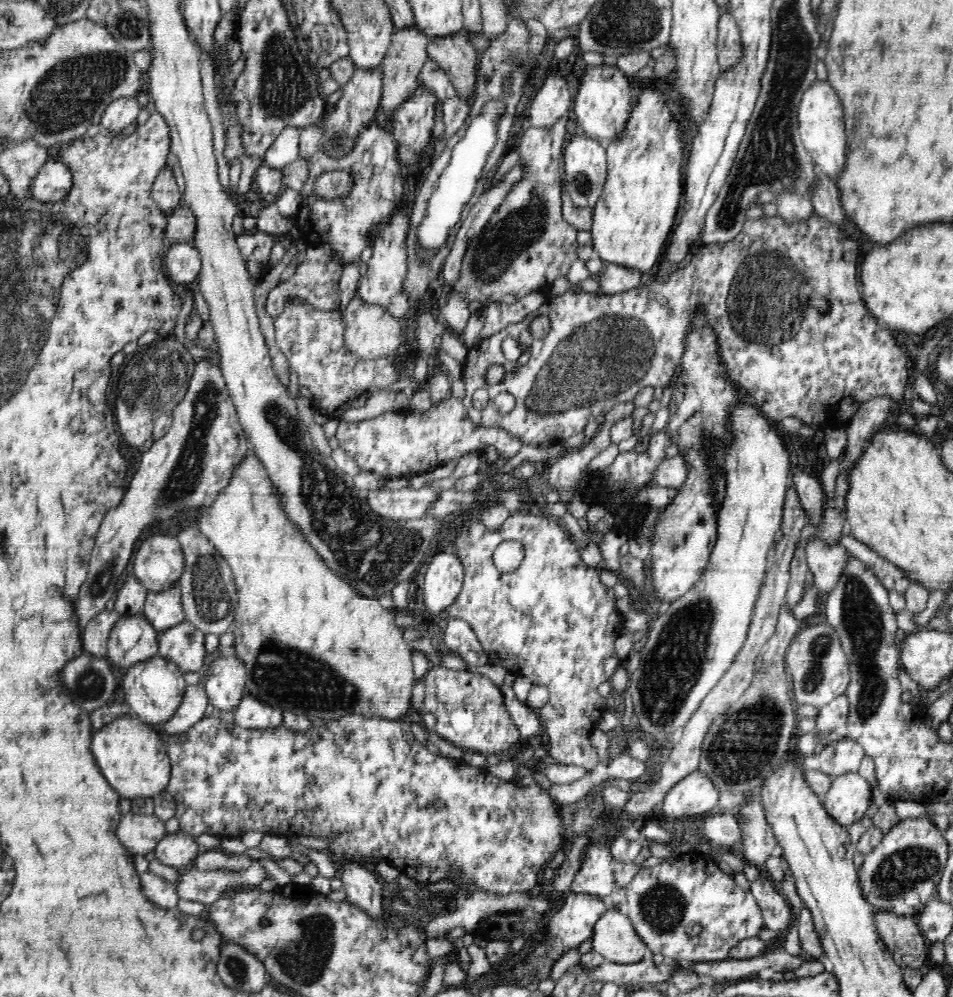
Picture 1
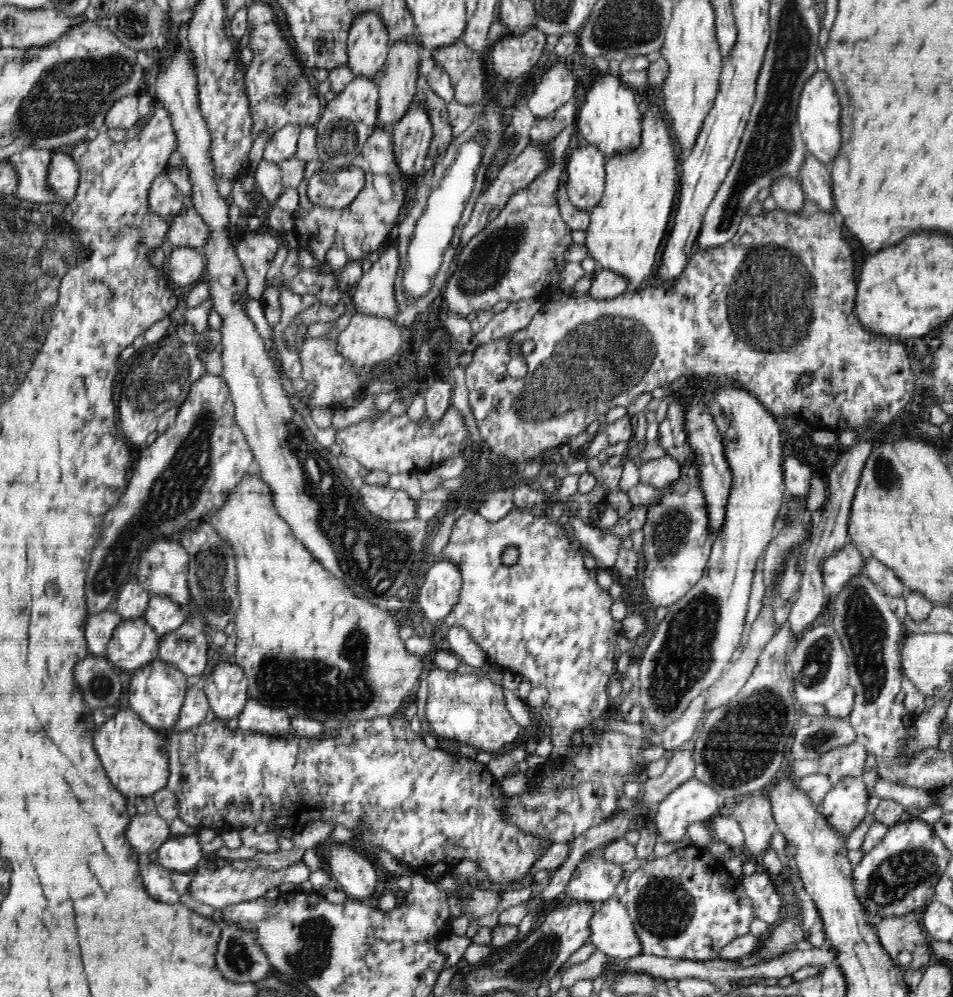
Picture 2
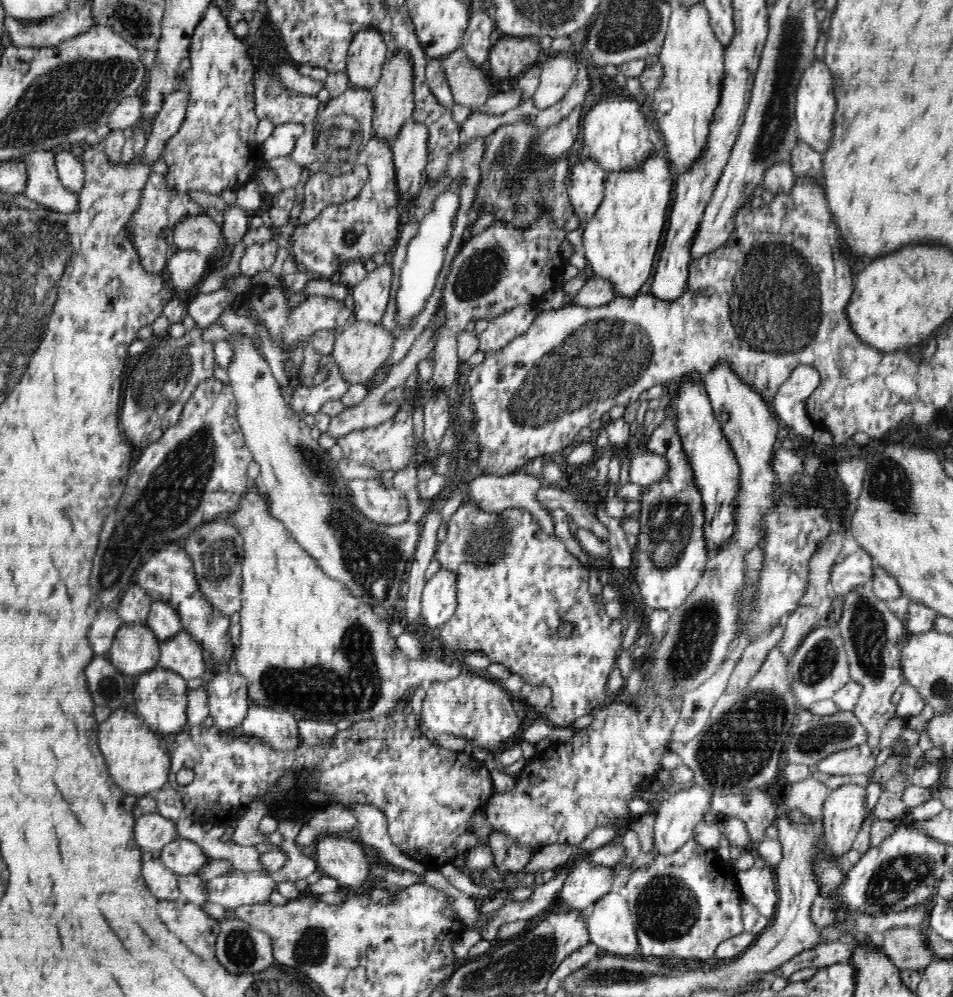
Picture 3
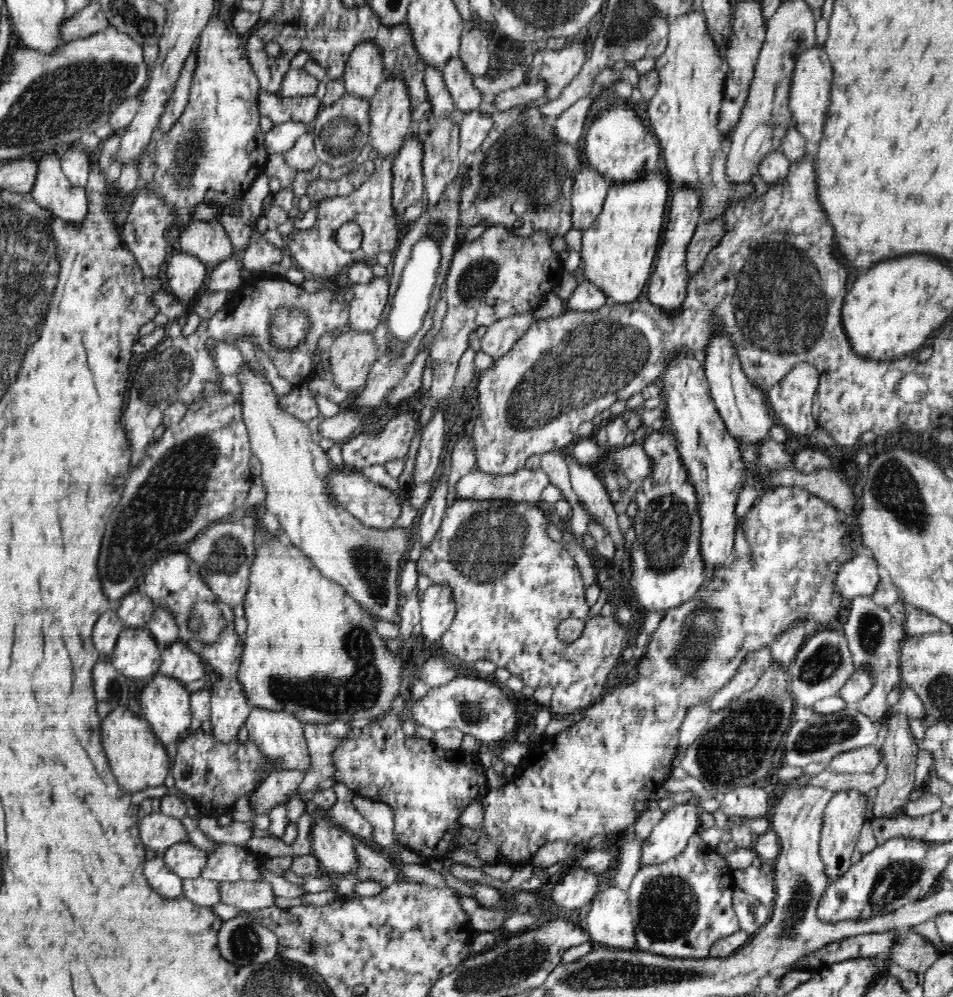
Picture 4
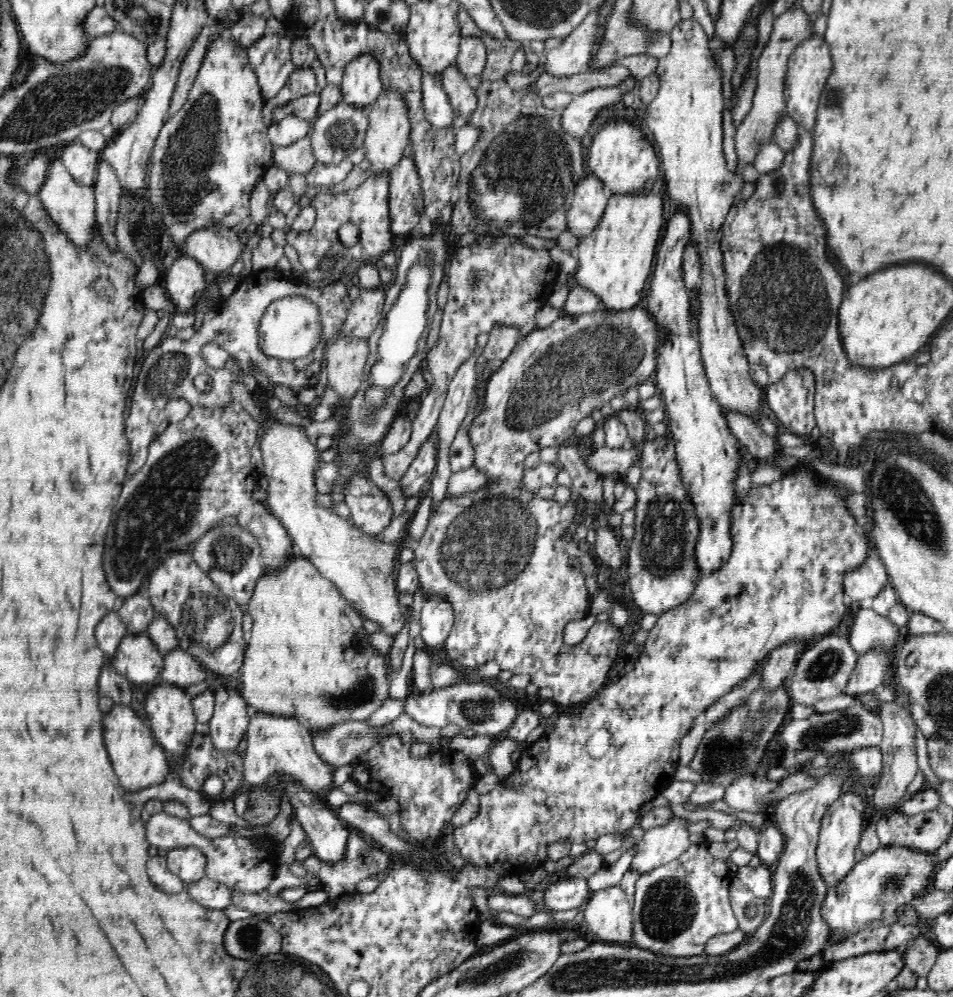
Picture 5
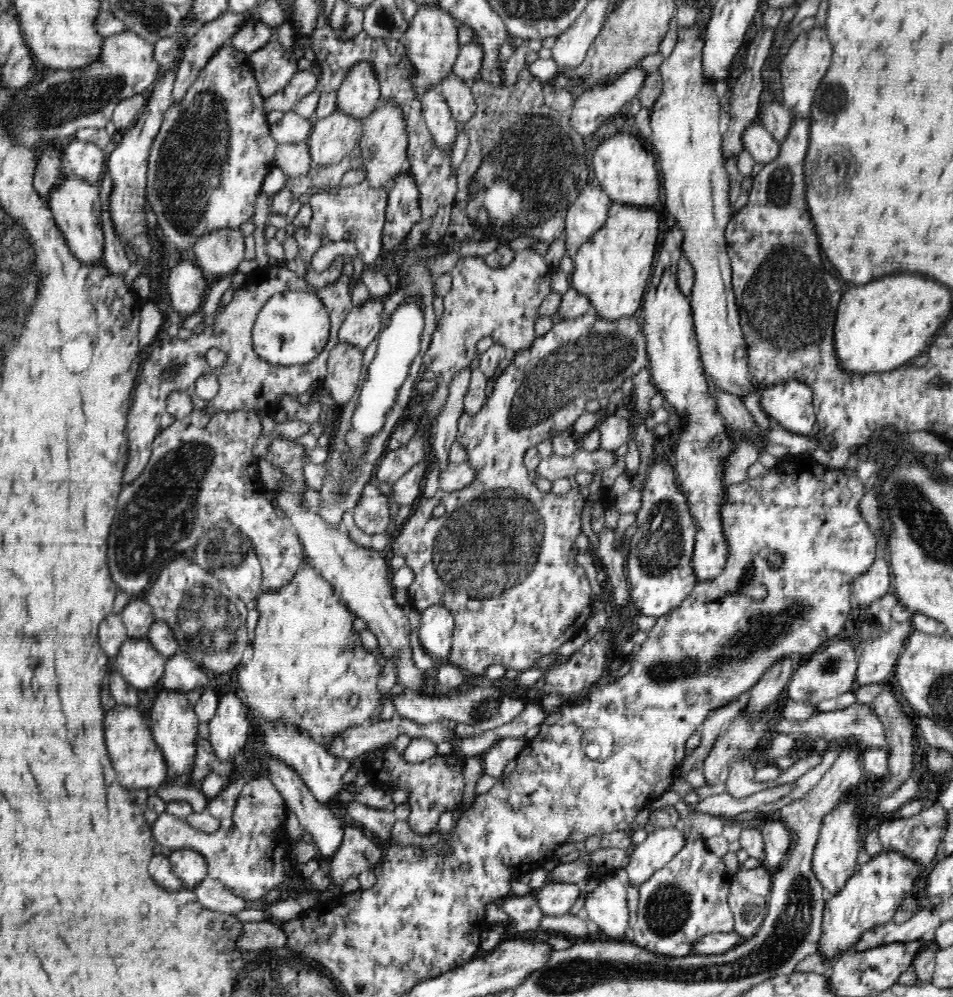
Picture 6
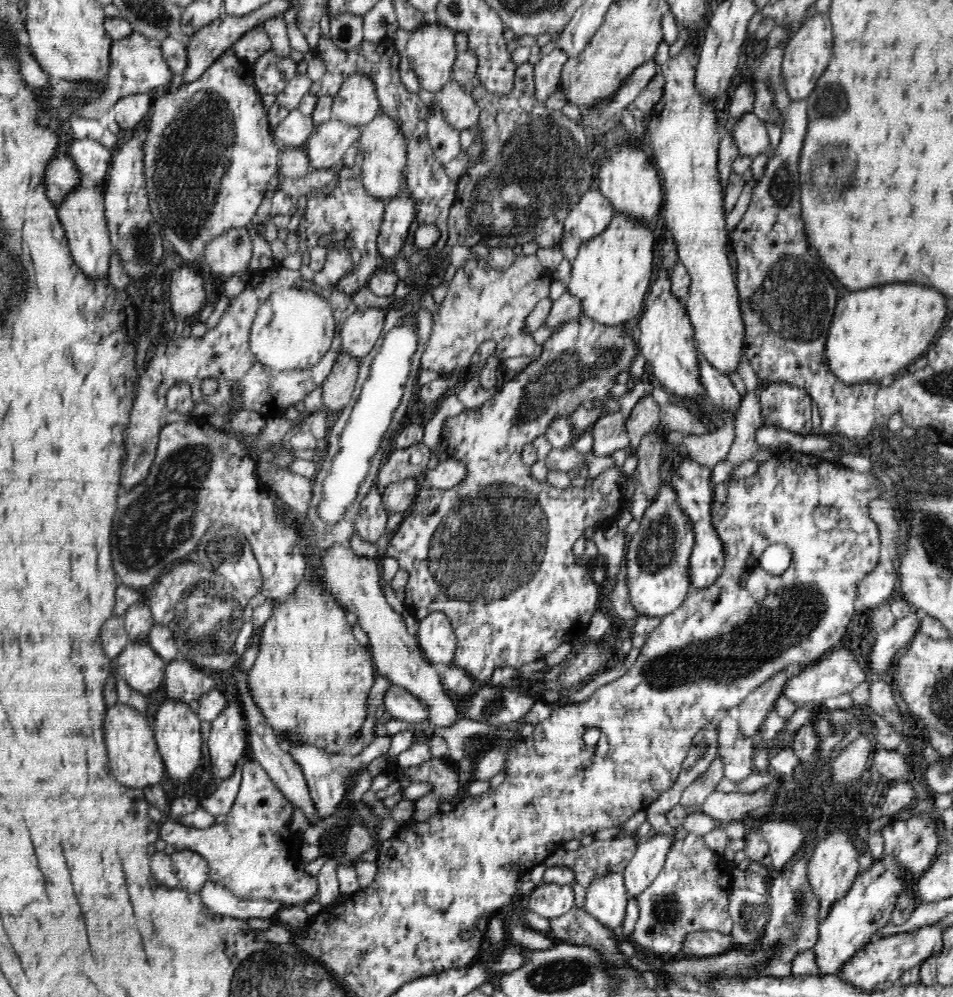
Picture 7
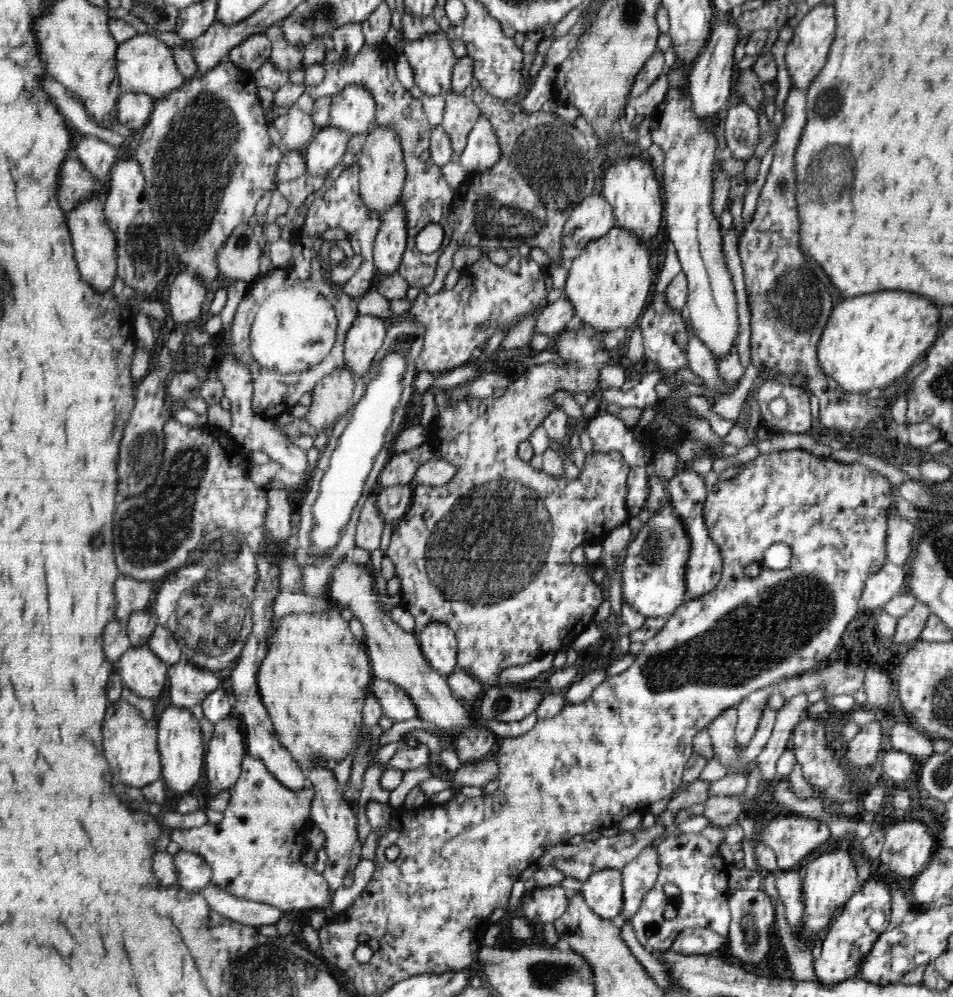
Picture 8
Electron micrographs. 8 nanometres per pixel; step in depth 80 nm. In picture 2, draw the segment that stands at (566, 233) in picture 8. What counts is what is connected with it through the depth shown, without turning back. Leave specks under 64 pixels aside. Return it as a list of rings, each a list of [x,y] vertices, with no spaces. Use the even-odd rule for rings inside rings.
[[[582,142],[572,150],[563,168],[570,202],[576,208],[590,212],[605,188],[605,154],[594,145]]]

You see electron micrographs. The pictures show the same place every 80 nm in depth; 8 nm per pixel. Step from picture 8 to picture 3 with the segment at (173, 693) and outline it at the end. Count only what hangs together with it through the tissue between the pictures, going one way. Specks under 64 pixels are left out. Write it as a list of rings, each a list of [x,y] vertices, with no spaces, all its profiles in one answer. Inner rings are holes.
[[[180,629],[176,636],[159,643],[159,649],[158,666],[178,673],[187,681],[202,678],[208,660],[202,645],[192,638],[186,629]]]

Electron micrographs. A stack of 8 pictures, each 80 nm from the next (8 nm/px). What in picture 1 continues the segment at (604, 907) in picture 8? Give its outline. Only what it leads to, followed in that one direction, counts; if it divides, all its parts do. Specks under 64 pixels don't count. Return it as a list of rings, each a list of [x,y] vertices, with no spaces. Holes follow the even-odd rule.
[[[608,908],[593,930],[593,950],[614,964],[634,964],[648,953],[647,946],[633,928],[629,917]]]

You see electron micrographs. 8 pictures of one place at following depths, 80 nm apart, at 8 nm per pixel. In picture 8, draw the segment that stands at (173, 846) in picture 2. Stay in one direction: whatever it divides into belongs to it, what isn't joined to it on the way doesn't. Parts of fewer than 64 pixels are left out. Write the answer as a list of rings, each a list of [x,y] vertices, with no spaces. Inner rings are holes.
[[[179,851],[174,855],[177,887],[200,893],[211,881],[212,872],[202,857],[192,852]]]

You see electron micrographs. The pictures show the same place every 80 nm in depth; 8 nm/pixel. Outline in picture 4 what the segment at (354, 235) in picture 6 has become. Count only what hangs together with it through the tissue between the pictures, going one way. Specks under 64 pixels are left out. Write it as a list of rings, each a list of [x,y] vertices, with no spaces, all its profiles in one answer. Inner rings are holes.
[[[371,152],[369,160],[374,163],[374,172],[348,196],[324,198],[316,206],[317,219],[312,228],[299,230],[293,228],[285,238],[286,248],[290,250],[297,271],[307,270],[316,278],[336,279],[337,274],[348,262],[371,262],[380,252],[393,252],[398,246],[398,217],[392,206],[392,168],[390,158],[378,157]],[[356,222],[362,229],[362,242],[357,250],[346,252],[336,243],[336,232],[342,224]]]

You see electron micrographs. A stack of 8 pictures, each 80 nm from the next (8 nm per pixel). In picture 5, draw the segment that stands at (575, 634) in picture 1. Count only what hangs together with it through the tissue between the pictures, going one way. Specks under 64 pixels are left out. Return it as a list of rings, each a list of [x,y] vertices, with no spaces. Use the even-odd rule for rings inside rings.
[[[637,304],[631,309],[623,311],[606,311],[604,308],[599,308],[594,313],[586,313],[581,315],[564,315],[557,318],[548,328],[532,329],[526,337],[520,339],[514,350],[511,350],[503,358],[502,366],[493,372],[493,374],[484,382],[486,392],[484,392],[484,405],[478,416],[474,418],[469,431],[470,443],[474,447],[474,465],[478,470],[486,473],[491,480],[493,480],[492,488],[484,488],[481,491],[486,491],[486,496],[480,493],[467,493],[459,495],[458,497],[448,496],[436,508],[434,514],[428,518],[428,524],[423,536],[419,540],[412,539],[409,532],[406,532],[403,541],[400,542],[402,548],[413,550],[414,558],[411,561],[418,573],[419,584],[418,588],[423,588],[426,596],[425,601],[430,595],[440,595],[446,601],[452,604],[455,612],[455,623],[451,628],[451,635],[449,647],[447,647],[447,654],[452,658],[455,665],[459,668],[478,668],[481,664],[488,661],[494,661],[500,665],[501,670],[510,670],[511,674],[528,674],[530,682],[539,686],[539,688],[551,688],[554,692],[554,702],[558,709],[571,710],[574,706],[582,706],[587,703],[596,692],[600,691],[605,685],[606,677],[612,673],[612,664],[615,663],[620,654],[621,636],[620,629],[614,625],[610,620],[599,622],[596,621],[588,630],[588,635],[580,644],[575,647],[567,647],[564,644],[564,626],[570,620],[580,620],[586,618],[589,614],[591,598],[585,585],[585,575],[582,573],[579,559],[571,556],[564,549],[564,530],[568,530],[574,522],[576,523],[581,509],[581,500],[573,493],[572,500],[568,505],[560,506],[554,500],[548,500],[540,497],[540,494],[532,494],[530,491],[524,491],[519,488],[523,470],[525,466],[525,458],[532,452],[539,452],[542,448],[558,447],[563,442],[574,440],[576,426],[582,418],[591,416],[594,410],[600,410],[610,405],[610,402],[615,397],[624,397],[629,388],[640,387],[647,378],[654,377],[657,370],[657,355],[658,346],[662,342],[662,333],[654,321],[654,317],[650,317],[646,309],[642,309],[642,304]]]

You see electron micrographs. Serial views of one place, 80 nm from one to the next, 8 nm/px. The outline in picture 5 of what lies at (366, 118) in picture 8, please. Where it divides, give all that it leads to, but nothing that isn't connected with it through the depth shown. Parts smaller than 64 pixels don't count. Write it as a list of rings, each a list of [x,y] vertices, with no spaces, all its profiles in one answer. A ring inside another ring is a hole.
[[[370,53],[353,58],[345,66],[340,85],[342,99],[348,105],[368,110],[383,90],[378,59]]]

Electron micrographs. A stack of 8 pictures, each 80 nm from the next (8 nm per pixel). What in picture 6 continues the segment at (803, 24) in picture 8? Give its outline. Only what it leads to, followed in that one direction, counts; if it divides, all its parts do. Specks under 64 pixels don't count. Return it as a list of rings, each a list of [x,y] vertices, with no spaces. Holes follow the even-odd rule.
[[[816,25],[806,33],[799,30],[796,40],[790,44],[786,56],[780,62],[783,104],[795,118],[811,118],[810,108],[812,108],[814,94],[830,66],[832,46],[828,42],[828,33],[825,28],[826,26]]]

